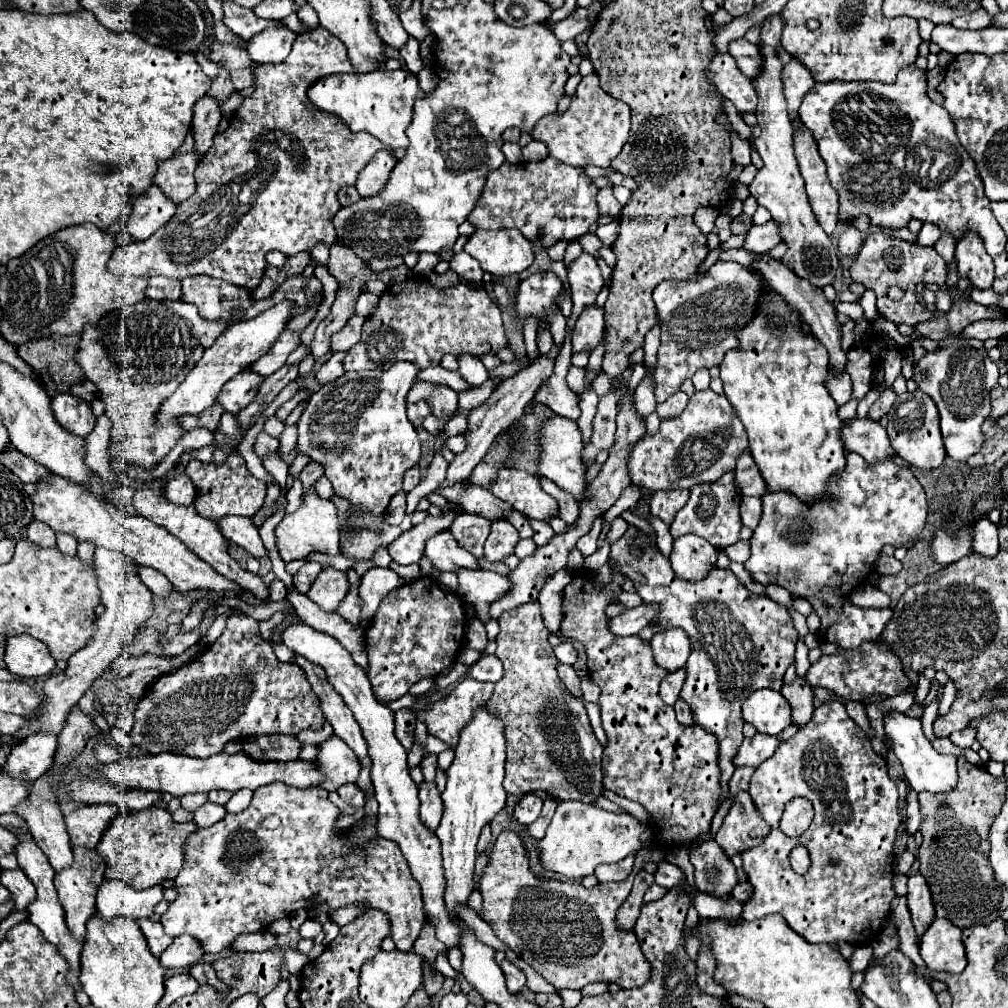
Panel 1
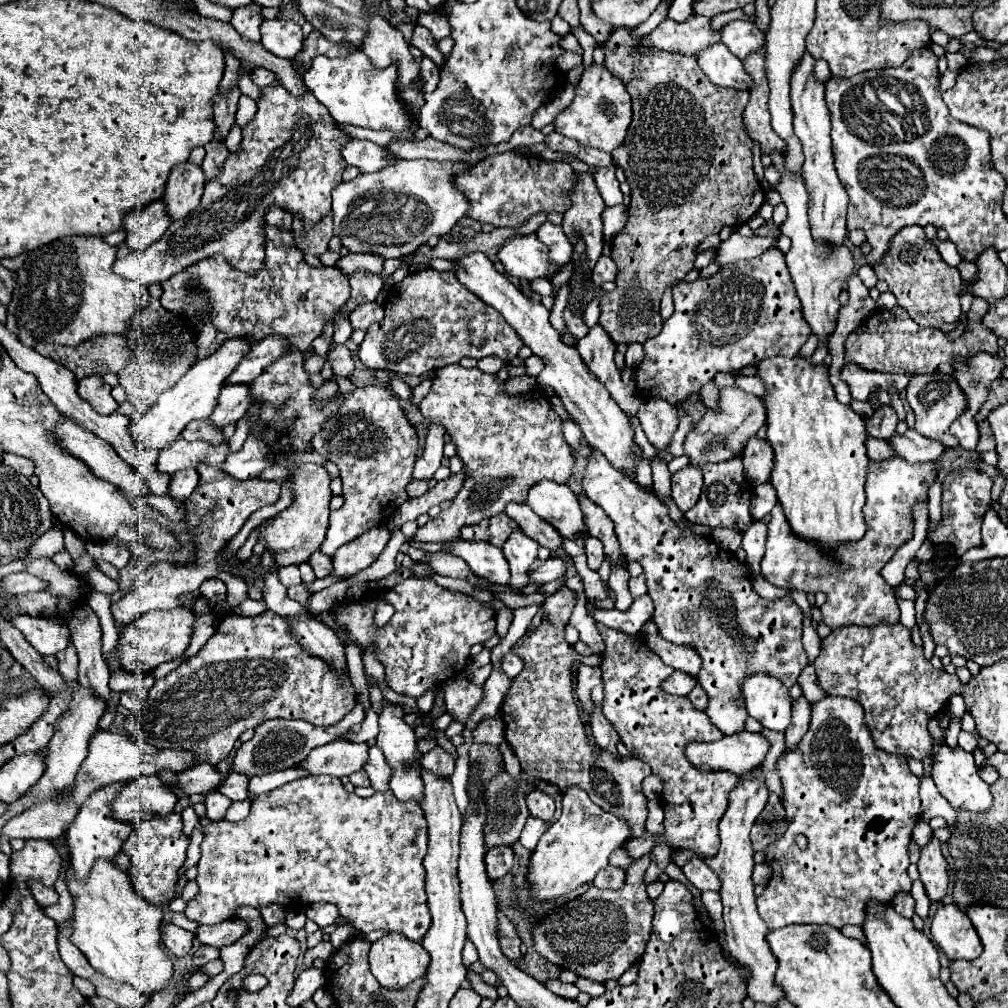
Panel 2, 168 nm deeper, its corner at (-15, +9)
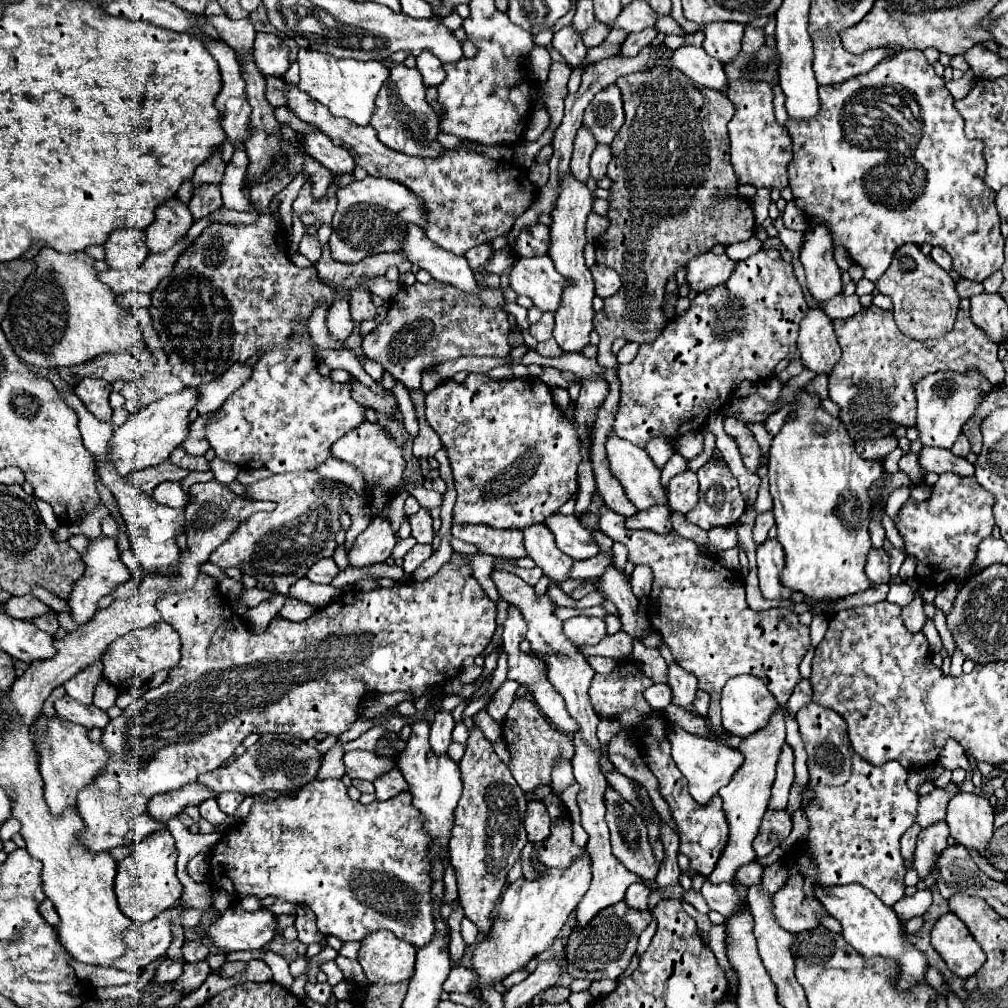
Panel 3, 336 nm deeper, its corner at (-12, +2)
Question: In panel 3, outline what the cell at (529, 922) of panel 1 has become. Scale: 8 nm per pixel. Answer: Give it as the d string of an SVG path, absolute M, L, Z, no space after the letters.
M623 901L607 907L585 927L585 931L573 929L567 945L565 945L565 961L567 971L577 979L613 979L617 981L619 975L627 969L631 957L637 951L637 939L641 931L651 923L651 915L647 911L633 911Z

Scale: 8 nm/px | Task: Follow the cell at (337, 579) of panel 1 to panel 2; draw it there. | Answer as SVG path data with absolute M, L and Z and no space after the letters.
M374 528L368 536L360 536L360 540L344 544L344 548L334 554L332 578L350 578L352 574L368 568L380 556L388 540L390 536L386 528Z

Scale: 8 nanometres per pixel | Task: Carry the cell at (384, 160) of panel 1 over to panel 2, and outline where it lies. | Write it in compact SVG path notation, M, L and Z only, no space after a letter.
M350 140L342 148L342 156L344 156L346 164L360 168L362 174L378 172L390 164L388 150L370 140Z

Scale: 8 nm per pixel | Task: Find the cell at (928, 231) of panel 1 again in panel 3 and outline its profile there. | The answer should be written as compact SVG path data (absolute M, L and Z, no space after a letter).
M933 247L933 251L931 251L931 259L937 261L945 271L951 271L951 255L949 255L945 249L941 249L941 247Z

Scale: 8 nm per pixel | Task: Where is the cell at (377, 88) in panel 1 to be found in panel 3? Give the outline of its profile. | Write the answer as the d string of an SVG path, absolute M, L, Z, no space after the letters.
M305 47L297 53L299 63L299 89L325 105L331 115L351 119L357 125L367 125L375 107L375 97L381 85L389 77L389 69L379 61L357 61L357 59L337 59L329 53L321 51L305 51Z

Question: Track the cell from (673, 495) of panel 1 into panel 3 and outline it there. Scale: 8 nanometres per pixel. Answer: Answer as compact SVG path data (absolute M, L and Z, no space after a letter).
M693 471L675 475L667 485L669 507L683 515L689 513L697 505L697 499L699 499L697 491L699 491L699 483L697 483L697 475Z

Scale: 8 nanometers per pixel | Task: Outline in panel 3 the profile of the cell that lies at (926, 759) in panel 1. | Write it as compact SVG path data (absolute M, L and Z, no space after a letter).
M953 783L945 791L953 793L945 817L951 837L955 837L957 843L961 843L967 851L975 851L977 855L991 859L987 849L993 837L995 811L989 801L971 793L955 793L957 785Z

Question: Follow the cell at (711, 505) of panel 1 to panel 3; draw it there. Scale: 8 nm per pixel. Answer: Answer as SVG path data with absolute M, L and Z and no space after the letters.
M719 461L719 463L705 463L699 471L697 471L697 477L699 477L699 503L693 511L689 511L685 517L689 523L709 531L711 527L731 527L737 523L737 519L743 515L743 511L747 509L747 503L743 501L741 493L739 493L739 487L737 487L737 479L731 475L729 467L725 467L727 463L725 461Z

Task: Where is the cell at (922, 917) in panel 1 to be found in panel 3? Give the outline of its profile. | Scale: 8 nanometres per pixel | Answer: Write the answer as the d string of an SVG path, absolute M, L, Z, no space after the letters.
M937 821L925 829L921 829L917 837L917 849L915 849L915 869L919 873L919 879L925 879L933 871L933 863L937 861L937 855L947 845L949 827L945 821Z

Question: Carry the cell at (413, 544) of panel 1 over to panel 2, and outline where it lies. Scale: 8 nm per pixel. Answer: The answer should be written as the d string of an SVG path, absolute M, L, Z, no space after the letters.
M450 364L436 372L434 382L426 398L420 402L420 412L426 420L440 424L452 436L452 442L458 448L458 456L466 466L466 482L458 496L452 500L452 506L442 510L436 518L430 518L424 526L416 530L416 542L448 542L460 536L460 528L476 524L488 516L504 512L508 502L524 502L528 488L540 480L552 480L564 484L572 474L572 452L562 434L562 420L552 412L548 396L536 386L518 396L508 396L502 392L502 382L496 376L486 374L478 368L462 368L460 364Z

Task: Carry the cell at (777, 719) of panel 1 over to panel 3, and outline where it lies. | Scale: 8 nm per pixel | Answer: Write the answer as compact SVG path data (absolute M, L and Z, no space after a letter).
M739 675L725 683L721 695L721 723L729 735L747 737L761 729L769 715L777 709L777 701L761 679Z

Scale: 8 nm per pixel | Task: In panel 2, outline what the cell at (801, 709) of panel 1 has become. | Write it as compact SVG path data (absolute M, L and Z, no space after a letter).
M800 696L792 706L792 724L786 728L786 750L794 748L802 740L810 726L810 716L812 704L804 696Z

